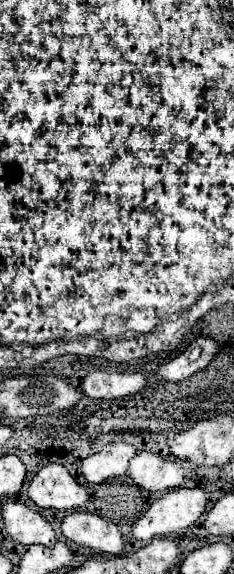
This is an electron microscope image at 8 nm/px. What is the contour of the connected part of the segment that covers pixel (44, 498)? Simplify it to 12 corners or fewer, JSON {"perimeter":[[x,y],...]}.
{"perimeter":[[61,464],[41,468],[27,494],[39,508],[79,510],[89,500]]}

